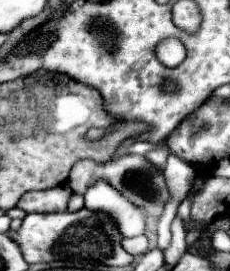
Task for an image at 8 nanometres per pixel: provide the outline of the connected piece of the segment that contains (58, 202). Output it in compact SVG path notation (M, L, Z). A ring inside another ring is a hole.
M60 185L48 190L25 193L17 207L26 213L58 213L66 211L70 197L72 197L70 188Z

